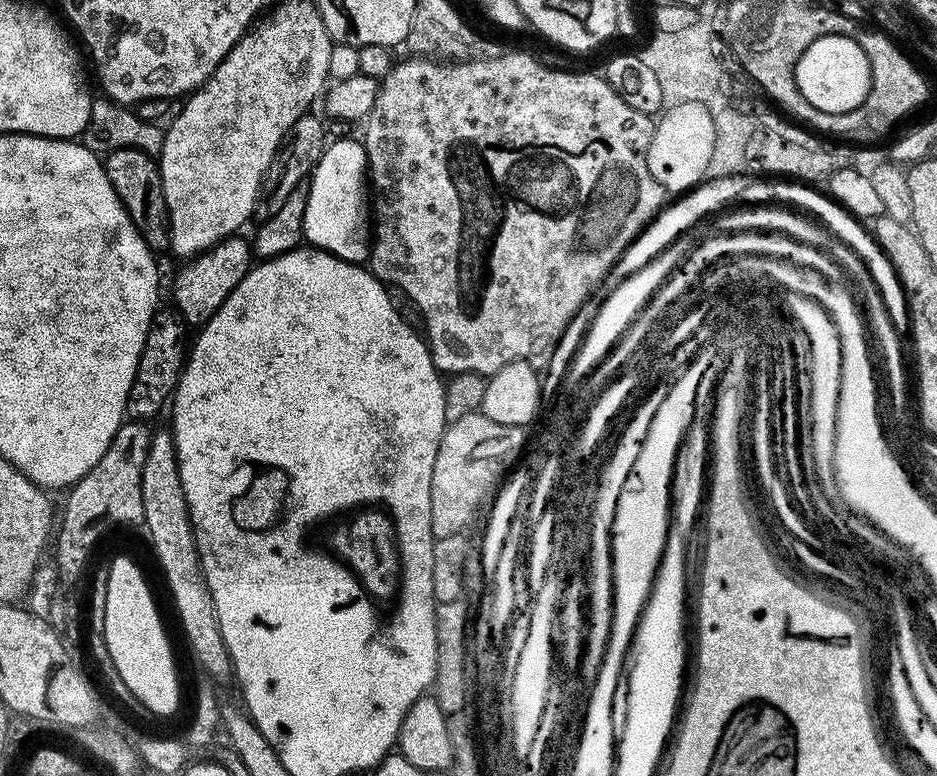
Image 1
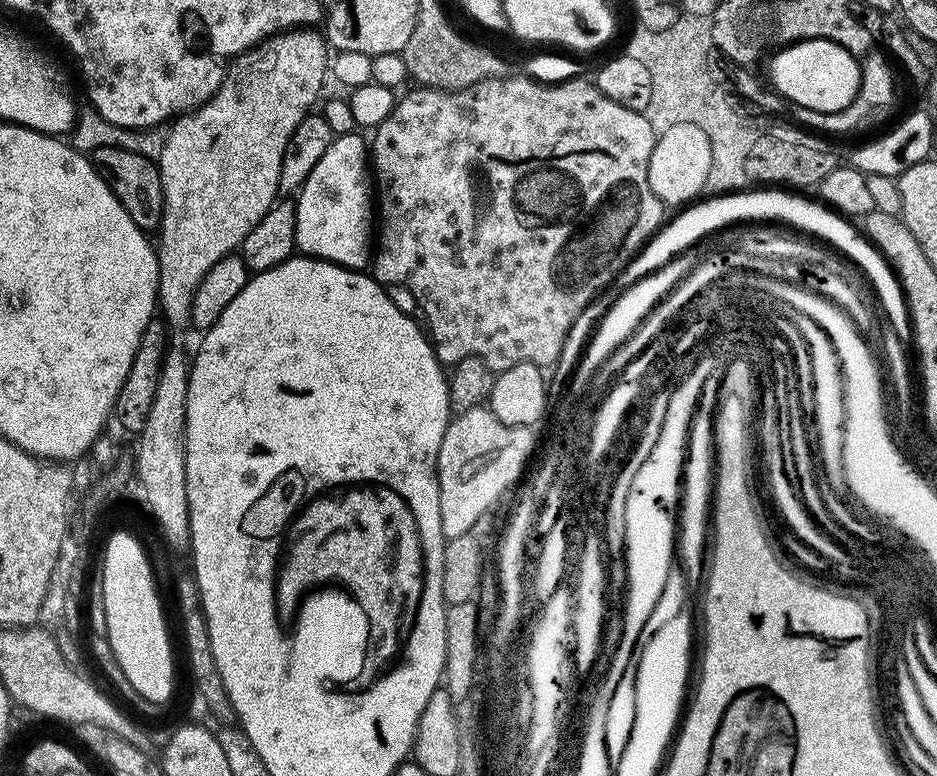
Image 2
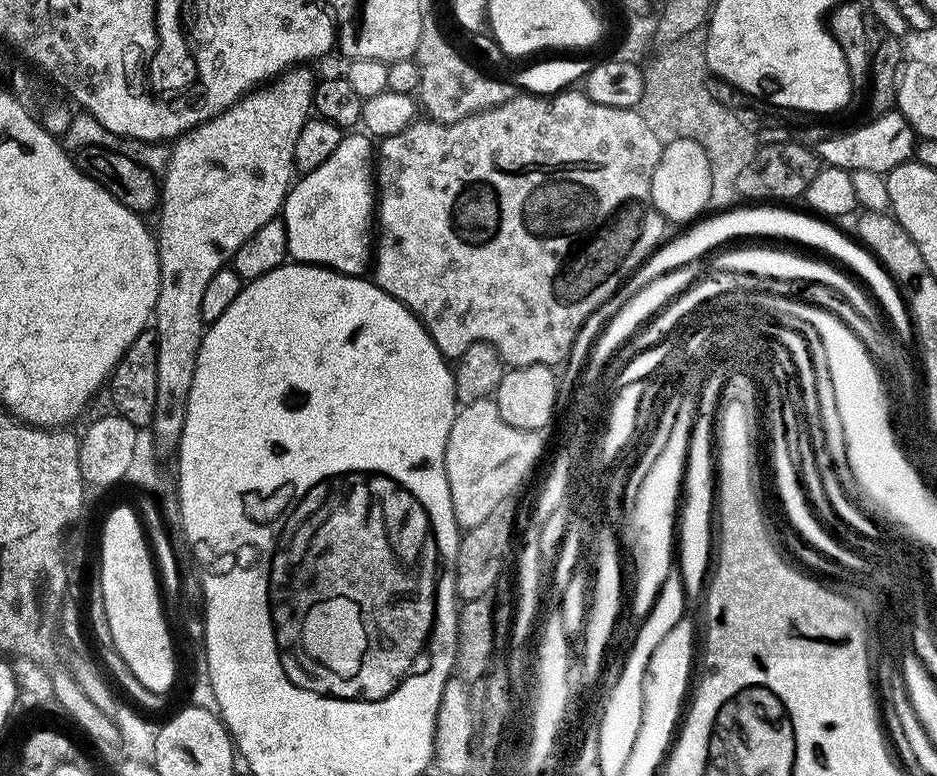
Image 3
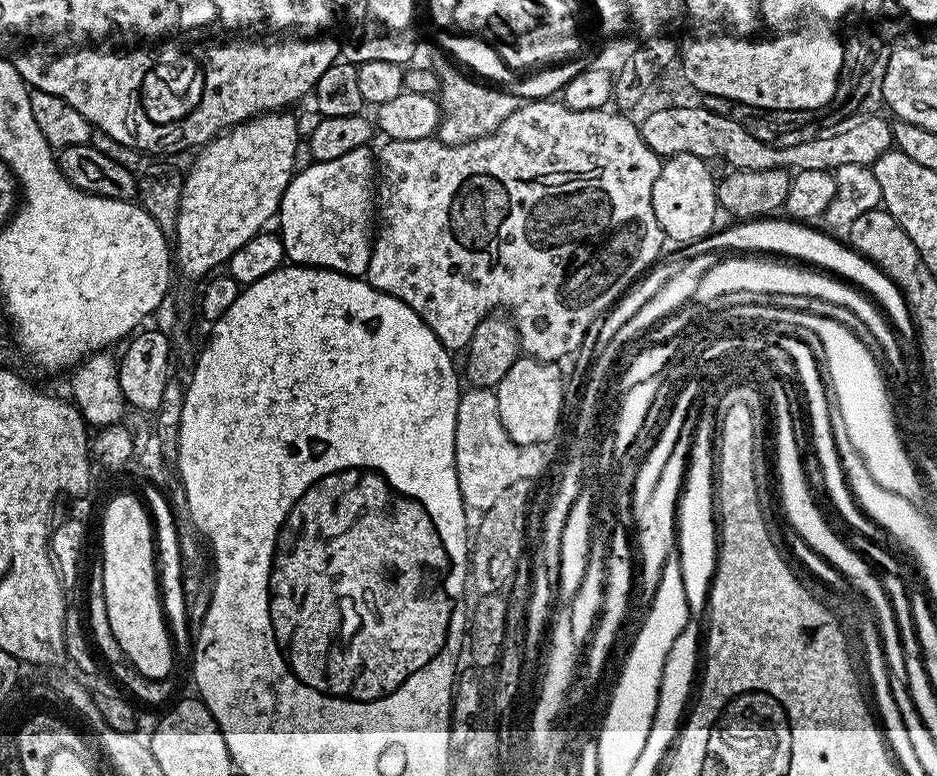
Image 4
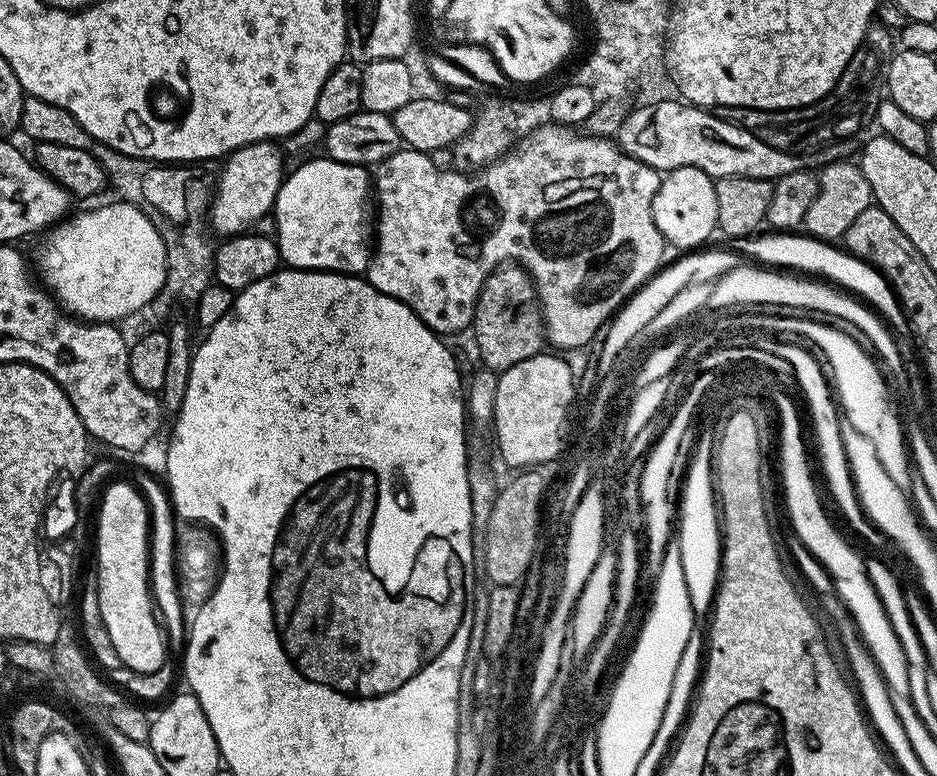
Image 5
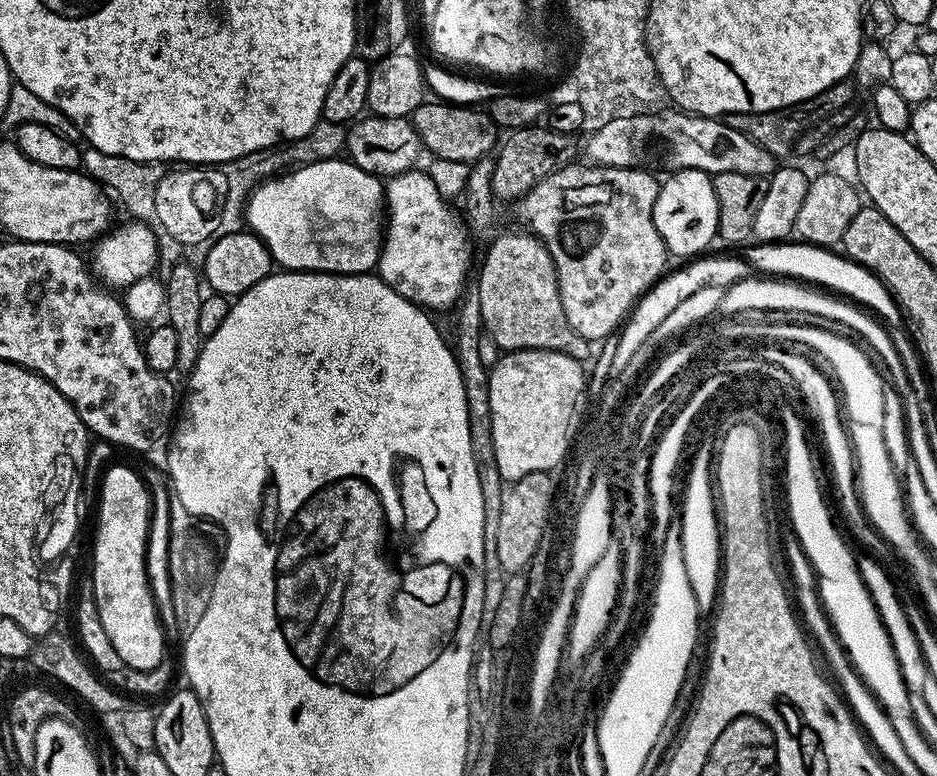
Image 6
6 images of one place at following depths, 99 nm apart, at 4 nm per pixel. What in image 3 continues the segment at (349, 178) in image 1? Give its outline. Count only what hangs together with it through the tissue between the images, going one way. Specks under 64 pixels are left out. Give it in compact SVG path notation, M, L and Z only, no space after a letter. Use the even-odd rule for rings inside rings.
M352 130L341 139L338 150L334 150L334 154L330 154L330 158L326 158L326 162L322 162L322 166L318 166L312 172L305 172L293 183L288 189L288 196L284 199L284 207L282 209L282 219L286 226L286 242L288 243L288 255L293 261L302 264L319 264L321 268L330 268L333 272L343 272L345 276L364 276L369 271L370 265L374 260L374 213L378 208L378 189L374 183L374 140L373 137L365 134L360 130Z

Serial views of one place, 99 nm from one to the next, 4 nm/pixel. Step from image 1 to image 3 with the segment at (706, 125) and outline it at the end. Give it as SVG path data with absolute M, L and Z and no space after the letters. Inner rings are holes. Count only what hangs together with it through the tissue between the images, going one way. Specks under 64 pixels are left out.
M687 134L669 139L661 147L658 166L652 179L652 201L664 217L676 226L688 226L705 215L712 202L712 164L706 150ZM704 207L706 209L704 209Z

